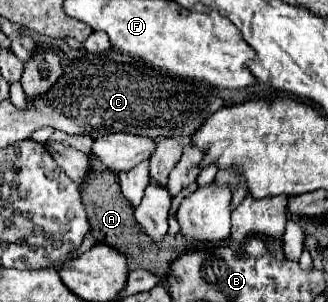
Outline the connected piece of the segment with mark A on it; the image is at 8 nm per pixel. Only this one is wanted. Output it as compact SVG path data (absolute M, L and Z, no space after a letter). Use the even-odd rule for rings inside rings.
M91 154L91 160L93 160L91 176L87 178L87 184L83 184L83 188L81 188L81 200L83 200L83 206L85 206L87 216L89 216L91 234L97 240L115 248L117 252L125 254L129 270L137 270L137 268L149 270L161 280L161 284L165 284L167 276L171 272L171 262L175 262L177 258L181 258L187 252L187 244L183 244L183 238L179 234L177 236L165 236L165 240L161 240L159 244L147 240L147 234L139 228L139 224L133 216L131 204L127 204L127 200L123 198L123 194L119 190L117 174L103 168L103 164L99 164L99 160L95 160L93 154Z

